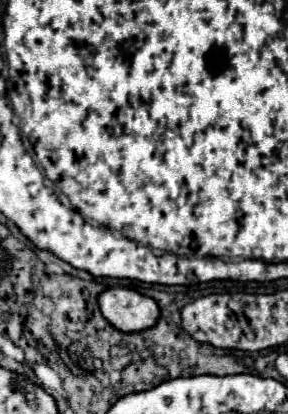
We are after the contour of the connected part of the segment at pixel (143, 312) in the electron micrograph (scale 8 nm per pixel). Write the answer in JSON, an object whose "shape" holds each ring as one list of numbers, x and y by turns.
{"shape":[[107,289,99,295,99,307,103,317,123,333,137,333,151,329,161,311,159,305,133,289]]}

